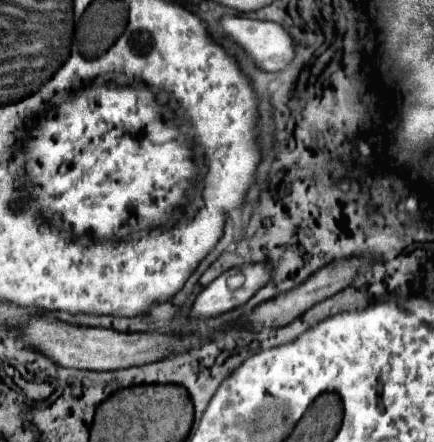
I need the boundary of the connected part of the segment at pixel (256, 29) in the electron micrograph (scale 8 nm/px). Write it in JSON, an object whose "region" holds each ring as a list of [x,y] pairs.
{"region":[[[232,16],[232,18],[224,18],[220,22],[224,34],[228,34],[234,42],[238,42],[256,62],[258,68],[266,70],[266,72],[278,72],[284,70],[296,52],[296,44],[294,38],[290,36],[290,32],[278,24],[278,22],[270,22],[270,20],[258,20],[258,18],[244,18],[244,16]]]}

